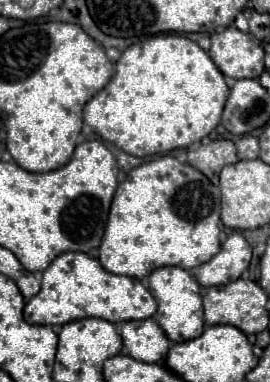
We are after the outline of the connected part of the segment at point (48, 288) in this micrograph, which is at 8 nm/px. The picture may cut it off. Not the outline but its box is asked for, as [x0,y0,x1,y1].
[24,252,156,326]

